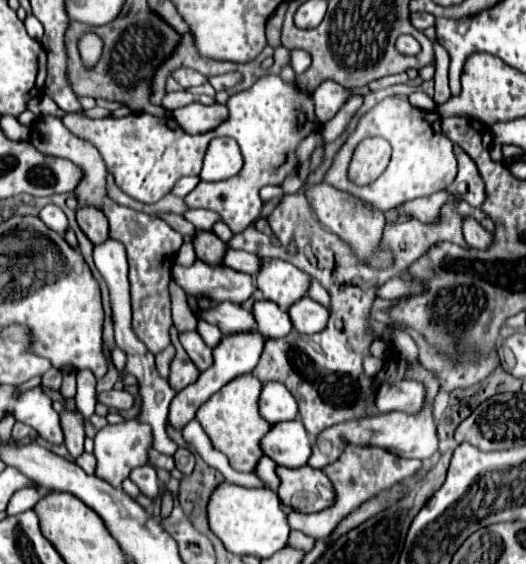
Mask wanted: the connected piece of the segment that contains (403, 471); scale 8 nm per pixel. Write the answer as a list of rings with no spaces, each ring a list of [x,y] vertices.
[[[347,445],[343,455],[335,463],[331,463],[331,465],[327,465],[323,469],[329,475],[329,479],[333,481],[333,487],[335,487],[335,493],[337,493],[335,505],[325,509],[325,511],[311,513],[311,515],[289,513],[289,523],[291,523],[293,529],[297,529],[297,531],[301,531],[301,533],[305,533],[305,535],[309,535],[313,539],[329,537],[335,531],[335,527],[349,513],[353,513],[357,507],[361,507],[371,497],[377,497],[377,495],[385,493],[387,489],[391,489],[399,481],[405,481],[419,467],[421,467],[421,461],[417,461],[417,459],[399,459],[391,451],[383,451],[383,449],[377,449],[377,447],[353,447],[353,445]]]

